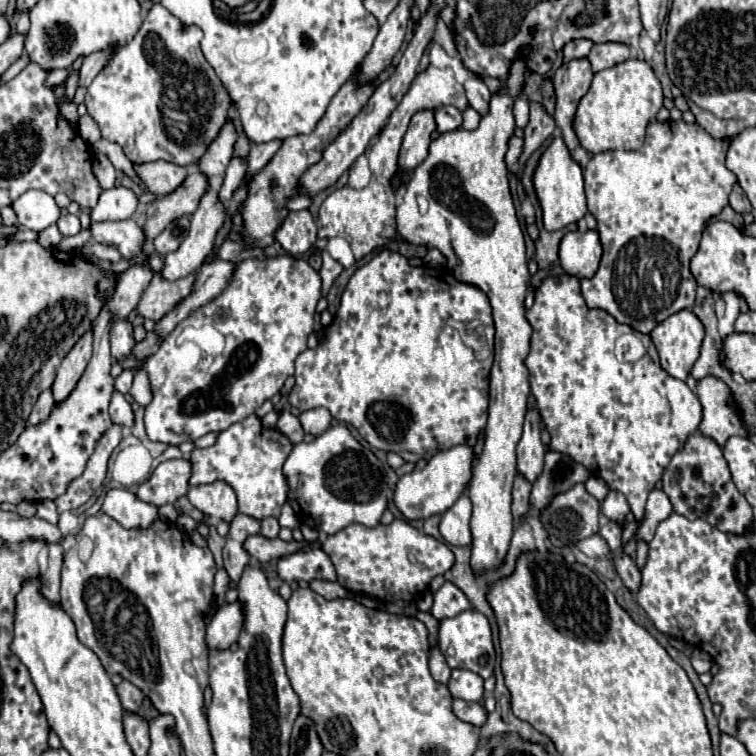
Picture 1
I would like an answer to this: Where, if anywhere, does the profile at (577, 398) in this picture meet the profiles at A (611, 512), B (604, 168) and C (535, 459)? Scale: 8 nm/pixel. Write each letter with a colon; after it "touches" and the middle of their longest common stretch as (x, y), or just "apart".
A: touches (624, 496)
B: touches (601, 309)
C: touches (540, 417)

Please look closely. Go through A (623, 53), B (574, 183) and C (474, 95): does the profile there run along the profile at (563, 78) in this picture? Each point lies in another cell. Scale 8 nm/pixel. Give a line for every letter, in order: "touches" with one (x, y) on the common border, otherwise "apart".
A: touches (590, 65)
B: touches (565, 144)
C: apart

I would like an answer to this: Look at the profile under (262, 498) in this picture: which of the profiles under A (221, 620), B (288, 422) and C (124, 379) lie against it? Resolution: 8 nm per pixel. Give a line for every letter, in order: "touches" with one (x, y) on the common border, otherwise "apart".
A: apart
B: touches (284, 434)
C: apart

